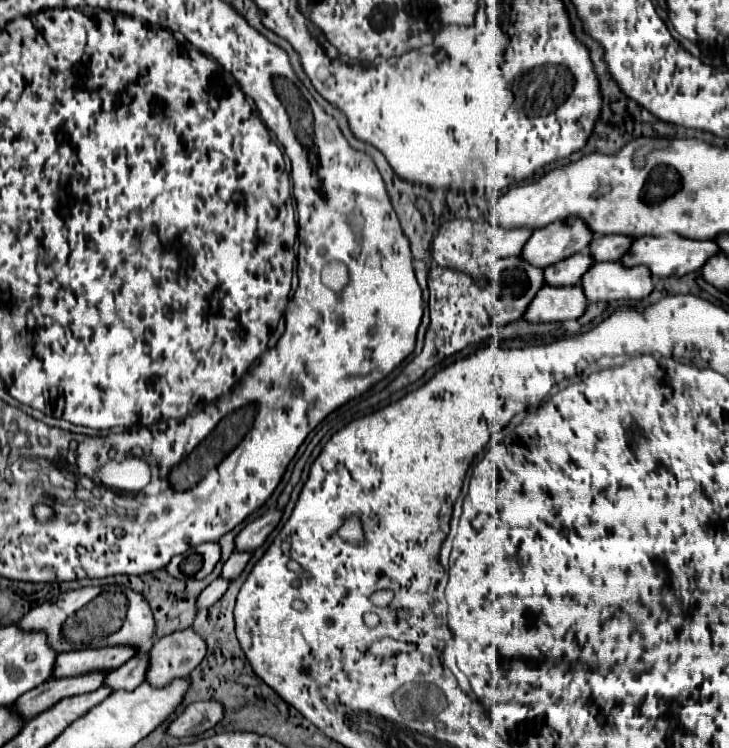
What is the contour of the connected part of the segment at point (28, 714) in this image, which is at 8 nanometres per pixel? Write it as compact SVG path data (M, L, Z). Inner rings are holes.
M87 673L83 677L65 677L65 679L51 679L39 685L37 689L27 691L23 697L19 697L13 707L15 711L25 719L33 719L37 713L43 713L45 709L53 707L65 697L91 693L103 685L103 677L107 673Z

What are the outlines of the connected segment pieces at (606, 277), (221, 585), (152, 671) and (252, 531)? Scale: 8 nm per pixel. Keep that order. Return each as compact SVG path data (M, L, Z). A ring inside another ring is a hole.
M621 261L595 263L581 279L589 301L643 301L655 289L647 267L625 267Z
M223 577L215 579L215 581L199 595L197 607L209 607L209 605L217 603L219 597L223 597L223 593L229 589L229 585L231 585L231 581L223 581Z
M193 629L161 637L151 649L147 683L155 687L165 687L173 679L189 677L205 655L207 643Z
M275 509L271 513L261 515L259 519L251 521L235 539L235 549L237 551L255 551L257 547L261 547L267 539L267 535L279 525L281 521L281 511Z

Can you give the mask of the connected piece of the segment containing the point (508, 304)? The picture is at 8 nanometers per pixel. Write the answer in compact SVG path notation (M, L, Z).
M511 257L509 269L503 271L499 283L501 283L501 303L503 303L503 325L507 325L523 317L527 305L545 285L543 269L523 261L521 257Z

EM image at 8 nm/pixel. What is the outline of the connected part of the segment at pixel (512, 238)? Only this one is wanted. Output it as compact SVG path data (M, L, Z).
M491 225L487 233L491 233L489 253L497 257L511 257L523 251L523 245L529 241L533 229L501 229Z

